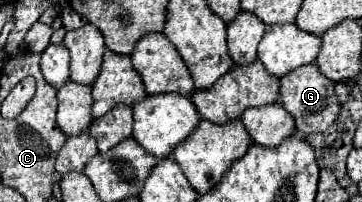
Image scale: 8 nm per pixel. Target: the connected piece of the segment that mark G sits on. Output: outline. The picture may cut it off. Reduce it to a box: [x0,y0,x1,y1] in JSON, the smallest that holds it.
[279,65,341,137]

